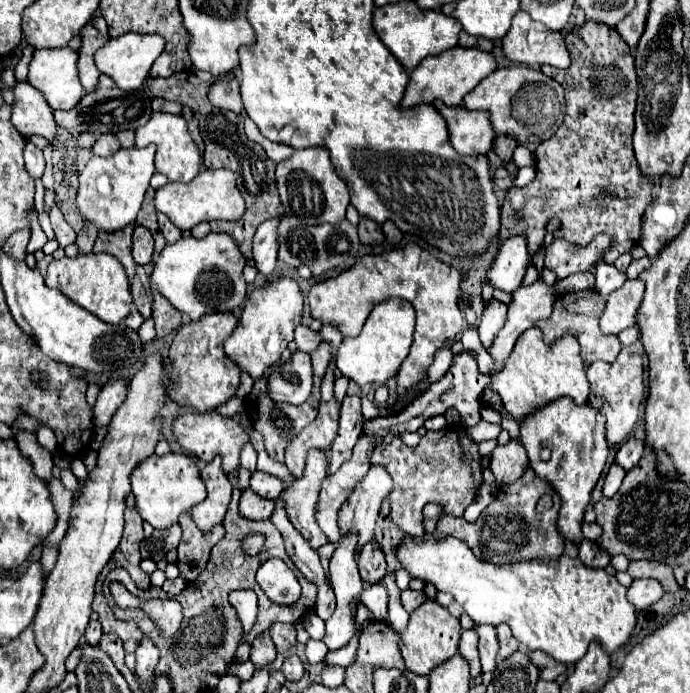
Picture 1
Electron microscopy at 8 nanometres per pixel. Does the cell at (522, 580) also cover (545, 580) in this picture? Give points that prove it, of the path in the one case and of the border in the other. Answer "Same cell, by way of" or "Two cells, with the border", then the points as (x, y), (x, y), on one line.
Same cell, by way of (535, 577)

